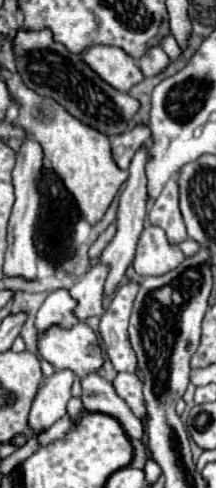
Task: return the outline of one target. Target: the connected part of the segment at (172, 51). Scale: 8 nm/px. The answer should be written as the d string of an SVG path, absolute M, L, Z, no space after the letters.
M166 35L166 37L164 37L164 41L162 41L162 49L166 51L166 55L168 55L172 61L180 59L180 55L182 55L182 51L180 51L180 47L178 47L178 43L174 41L172 35Z

